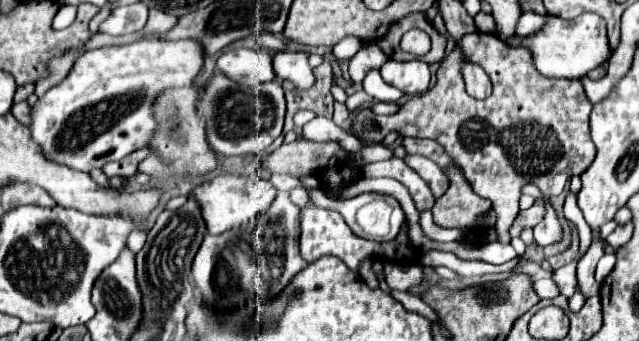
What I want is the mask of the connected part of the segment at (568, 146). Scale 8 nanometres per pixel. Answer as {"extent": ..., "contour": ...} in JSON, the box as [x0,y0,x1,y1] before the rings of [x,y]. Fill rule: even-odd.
{"extent":[354,32,596,244],"contour":[[[474,32],[460,38],[454,50],[440,62],[440,68],[436,72],[436,84],[432,88],[428,88],[420,96],[410,98],[400,108],[400,112],[392,116],[376,116],[372,110],[362,110],[354,118],[354,134],[370,142],[382,142],[386,134],[396,130],[400,132],[400,136],[430,138],[442,144],[446,154],[452,158],[452,162],[462,168],[472,190],[478,196],[492,202],[492,210],[498,214],[496,232],[500,234],[500,242],[508,244],[510,242],[508,228],[516,218],[516,208],[518,208],[518,200],[524,184],[536,184],[544,196],[558,196],[562,194],[566,182],[572,176],[580,176],[592,164],[592,156],[596,156],[596,148],[590,140],[590,128],[588,128],[590,110],[592,110],[592,104],[586,98],[584,88],[580,88],[578,80],[544,78],[536,74],[536,68],[532,68],[532,56],[528,56],[524,48],[508,48],[494,34]],[[462,56],[466,62],[480,64],[484,72],[490,76],[494,86],[494,92],[490,98],[476,100],[464,92],[464,82],[460,74]]]}

